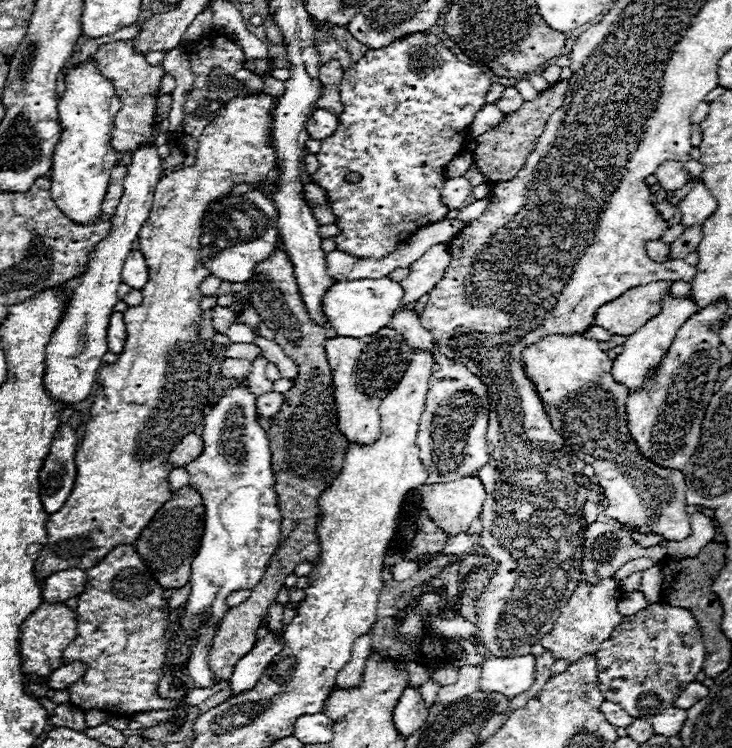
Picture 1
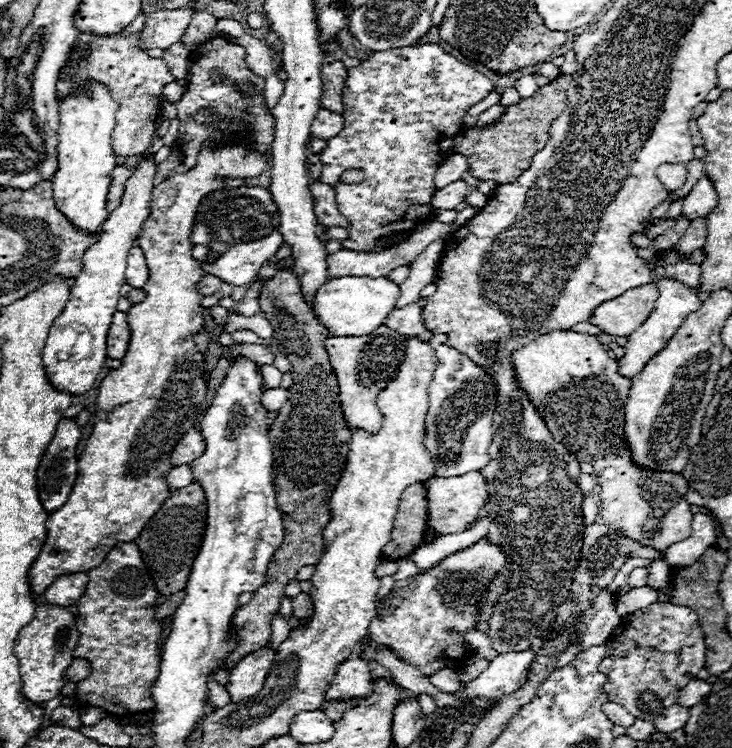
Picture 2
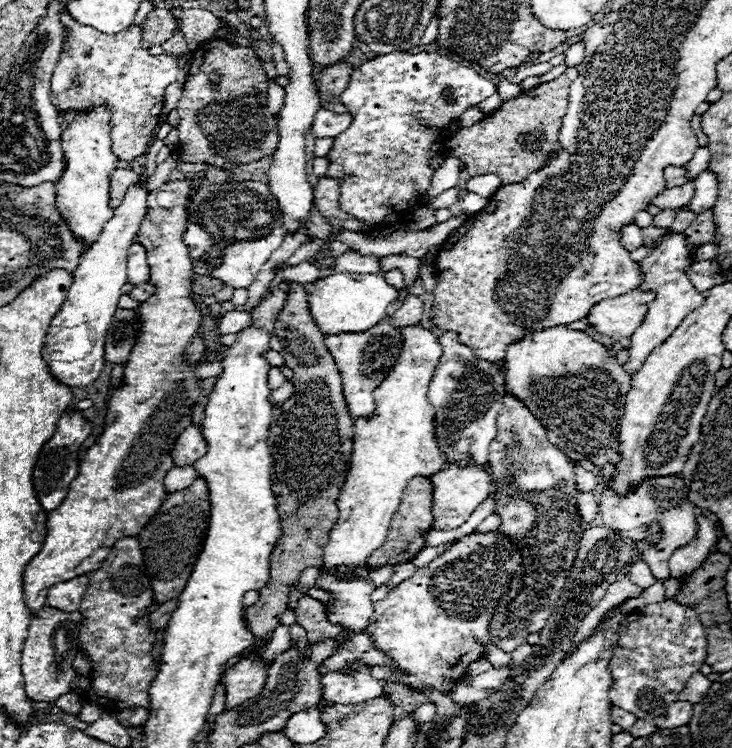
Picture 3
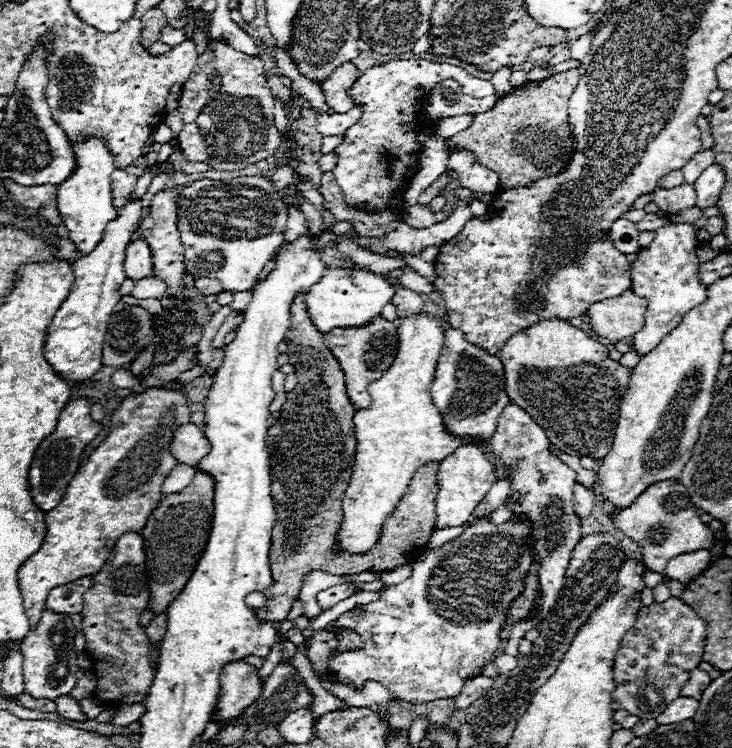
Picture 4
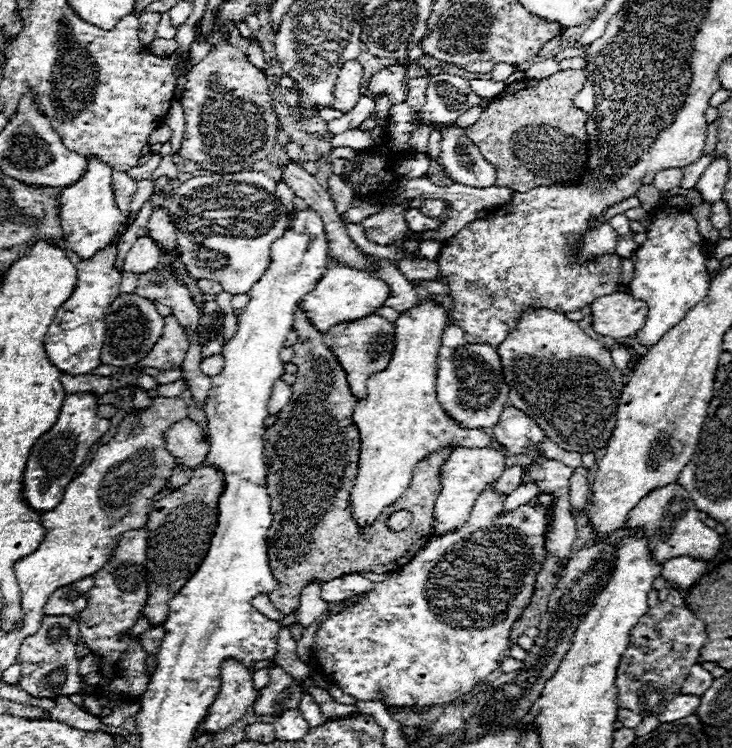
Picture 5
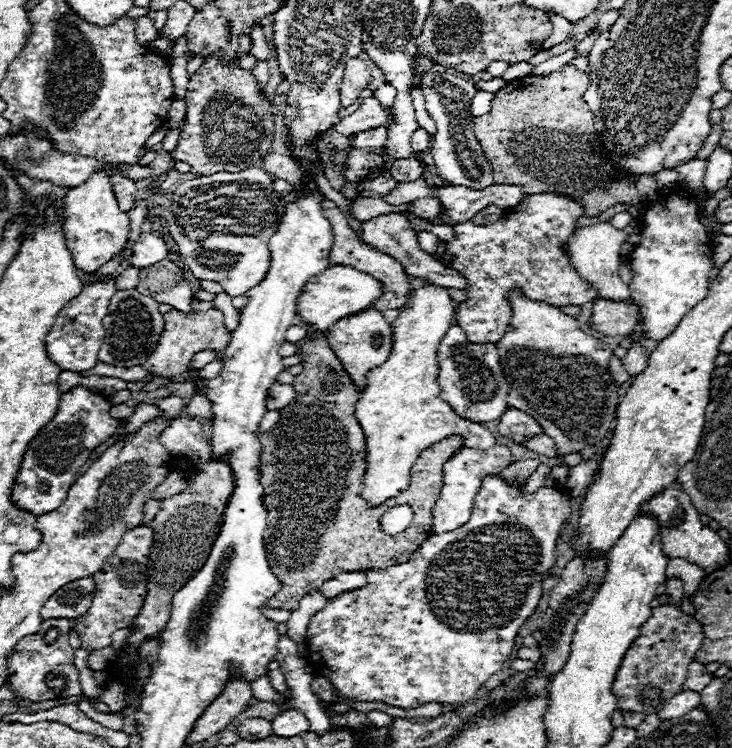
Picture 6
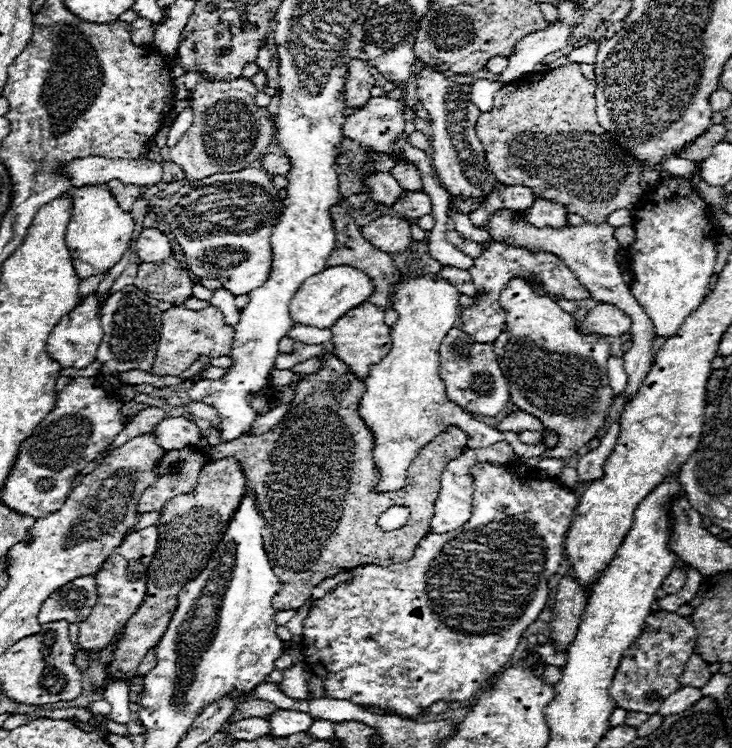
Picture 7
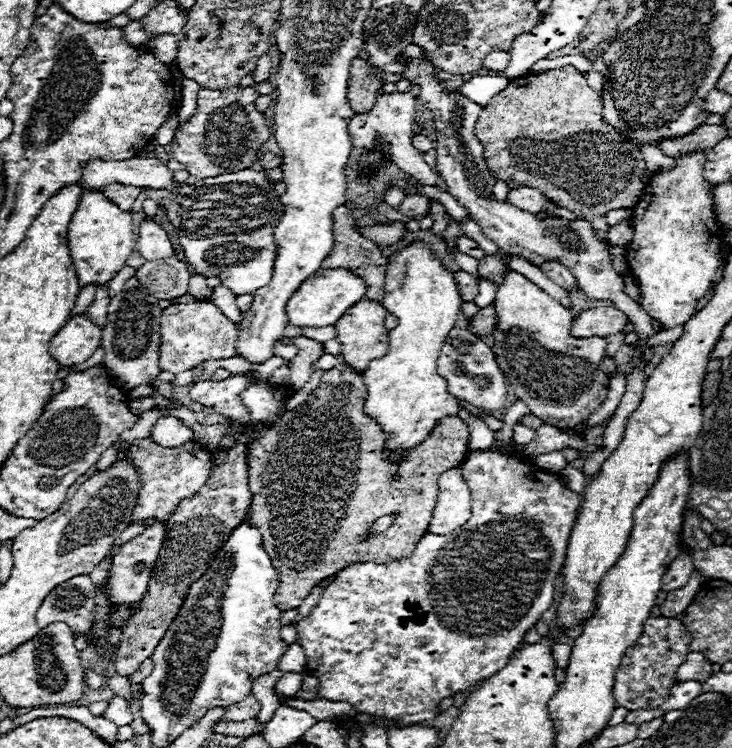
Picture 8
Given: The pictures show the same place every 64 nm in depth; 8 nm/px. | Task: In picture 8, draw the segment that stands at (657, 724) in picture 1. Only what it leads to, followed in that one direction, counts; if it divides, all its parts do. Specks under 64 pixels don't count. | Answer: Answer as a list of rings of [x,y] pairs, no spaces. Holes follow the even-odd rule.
[[[686,680],[686,682],[674,682],[670,688],[668,698],[664,700],[664,712],[684,708],[690,700],[694,700],[702,692],[702,684],[698,680]]]

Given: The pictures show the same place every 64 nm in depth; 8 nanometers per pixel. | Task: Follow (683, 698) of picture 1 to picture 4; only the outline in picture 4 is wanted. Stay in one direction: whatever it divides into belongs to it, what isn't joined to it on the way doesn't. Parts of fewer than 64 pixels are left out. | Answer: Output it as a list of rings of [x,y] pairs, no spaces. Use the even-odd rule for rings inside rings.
[[[694,668],[694,670],[690,672],[688,682],[686,682],[684,688],[680,690],[680,696],[692,696],[692,698],[700,700],[702,692],[708,688],[710,682],[712,682],[712,678],[708,676],[708,672],[704,672],[704,670],[700,670],[700,668]]]

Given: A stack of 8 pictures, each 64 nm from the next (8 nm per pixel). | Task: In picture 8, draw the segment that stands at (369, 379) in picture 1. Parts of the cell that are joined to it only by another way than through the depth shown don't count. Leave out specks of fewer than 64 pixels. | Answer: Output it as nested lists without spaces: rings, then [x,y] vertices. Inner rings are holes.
[[[360,300],[356,304],[352,304],[352,308],[348,308],[348,312],[336,322],[336,340],[342,344],[342,354],[346,358],[346,362],[356,370],[356,372],[364,372],[368,368],[368,362],[374,358],[380,358],[388,352],[390,340],[388,340],[388,330],[384,326],[388,310],[376,302],[376,300]]]

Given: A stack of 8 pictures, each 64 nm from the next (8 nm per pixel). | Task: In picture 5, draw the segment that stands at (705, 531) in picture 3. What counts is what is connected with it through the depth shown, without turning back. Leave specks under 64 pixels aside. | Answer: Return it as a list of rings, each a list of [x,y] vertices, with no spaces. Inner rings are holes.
[[[678,556],[664,562],[662,578],[676,582],[682,590],[690,590],[704,574],[708,572],[708,564],[702,560],[692,560],[688,556]]]

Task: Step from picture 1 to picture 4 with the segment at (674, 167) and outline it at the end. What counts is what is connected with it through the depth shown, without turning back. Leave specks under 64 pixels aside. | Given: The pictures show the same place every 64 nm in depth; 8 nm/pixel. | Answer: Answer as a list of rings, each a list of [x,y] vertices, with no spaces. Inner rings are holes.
[[[670,170],[670,172],[658,182],[658,188],[668,190],[668,188],[674,188],[674,186],[680,186],[680,184],[684,184],[682,170]]]

